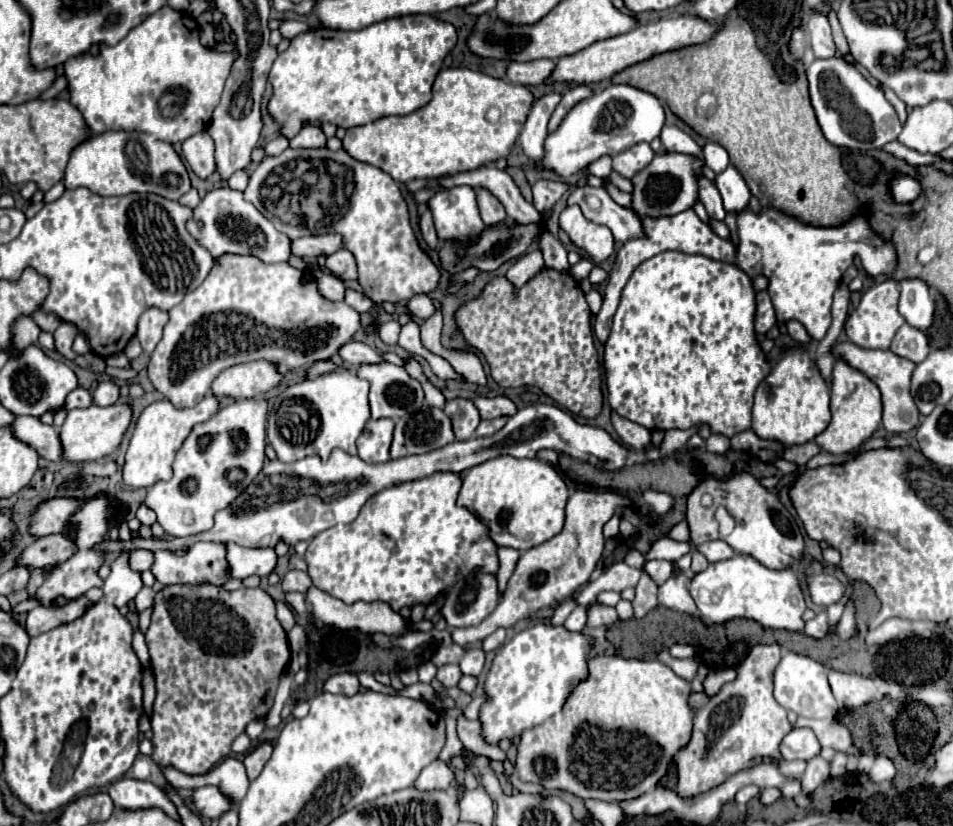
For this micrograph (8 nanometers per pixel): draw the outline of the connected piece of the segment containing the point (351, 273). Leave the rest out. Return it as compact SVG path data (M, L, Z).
M341 249L333 255L327 257L327 263L325 263L337 277L341 279L357 279L357 267L355 267L355 257L347 251L347 249Z

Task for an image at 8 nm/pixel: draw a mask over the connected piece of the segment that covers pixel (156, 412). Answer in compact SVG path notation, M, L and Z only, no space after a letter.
M205 397L201 403L197 403L191 409L175 409L169 401L157 401L151 403L137 419L135 431L131 435L125 465L123 465L123 481L129 487L151 487L157 481L171 479L171 465L175 459L175 453L191 433L191 429L197 423L207 421L217 411L217 397Z

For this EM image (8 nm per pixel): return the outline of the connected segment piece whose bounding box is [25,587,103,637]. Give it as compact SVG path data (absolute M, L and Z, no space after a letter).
M91 589L85 593L87 597L79 599L79 601L71 601L67 606L62 608L48 608L41 605L33 608L27 613L27 633L31 637L41 635L45 631L51 631L53 627L59 627L63 623L69 623L71 619L79 619L79 615L83 615L83 611L87 611L87 607L91 607L91 603L97 603L103 596L102 589Z

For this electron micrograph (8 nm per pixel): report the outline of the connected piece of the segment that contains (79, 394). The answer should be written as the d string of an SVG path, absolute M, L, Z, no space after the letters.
M77 387L75 391L71 391L67 395L67 409L85 409L85 407L91 407L93 405L93 397L87 389L83 387Z

